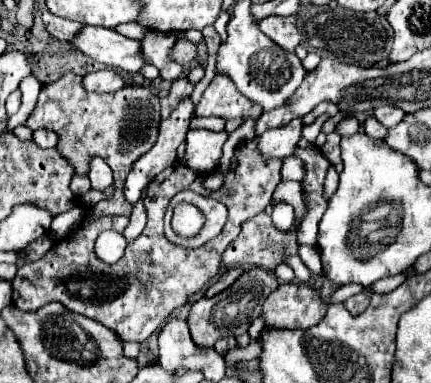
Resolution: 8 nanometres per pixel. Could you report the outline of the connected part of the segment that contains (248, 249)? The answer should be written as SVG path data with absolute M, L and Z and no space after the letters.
M260 212L258 216L246 220L242 224L242 232L238 234L238 238L230 244L230 248L226 248L226 252L222 254L222 262L226 266L244 266L244 264L252 264L252 266L262 266L266 270L274 270L278 264L284 264L284 260L288 256L296 256L298 254L298 244L296 244L296 230L300 226L302 218L294 220L294 230L290 232L282 232L278 230L270 216L266 216L266 212Z

